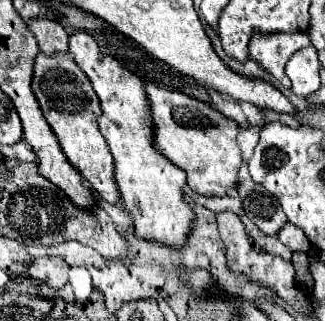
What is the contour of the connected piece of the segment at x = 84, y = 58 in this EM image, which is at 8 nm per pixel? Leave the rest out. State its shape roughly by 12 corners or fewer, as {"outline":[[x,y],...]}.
{"outline":[[88,33],[70,55],[102,107],[136,235],[172,247],[194,213],[153,141],[144,81]]}

